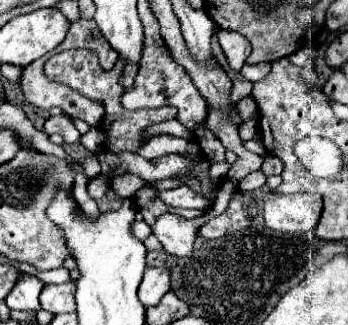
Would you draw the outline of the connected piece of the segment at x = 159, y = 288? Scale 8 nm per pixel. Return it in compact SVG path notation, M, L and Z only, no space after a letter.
M147 267L141 287L139 287L139 299L145 307L157 305L161 297L169 291L171 275L165 267Z

